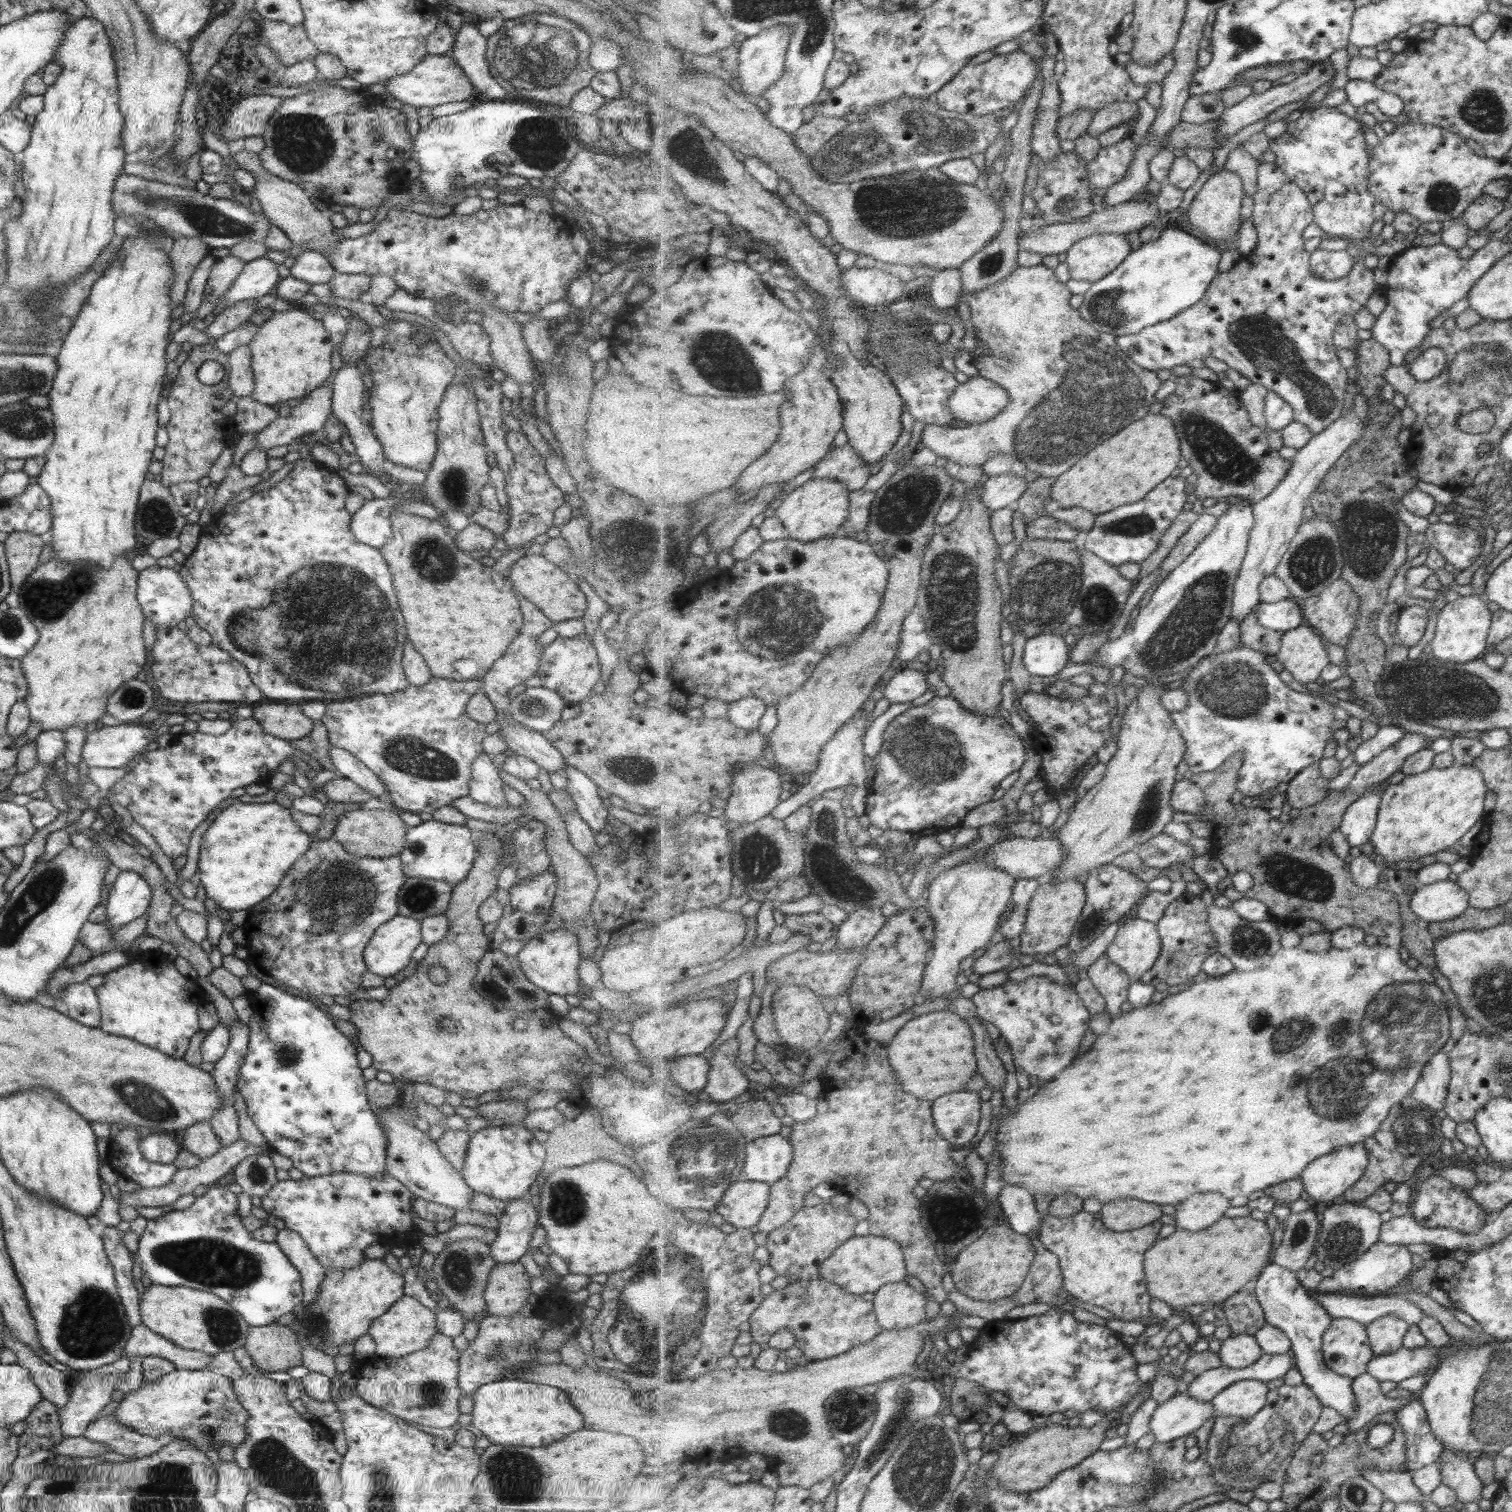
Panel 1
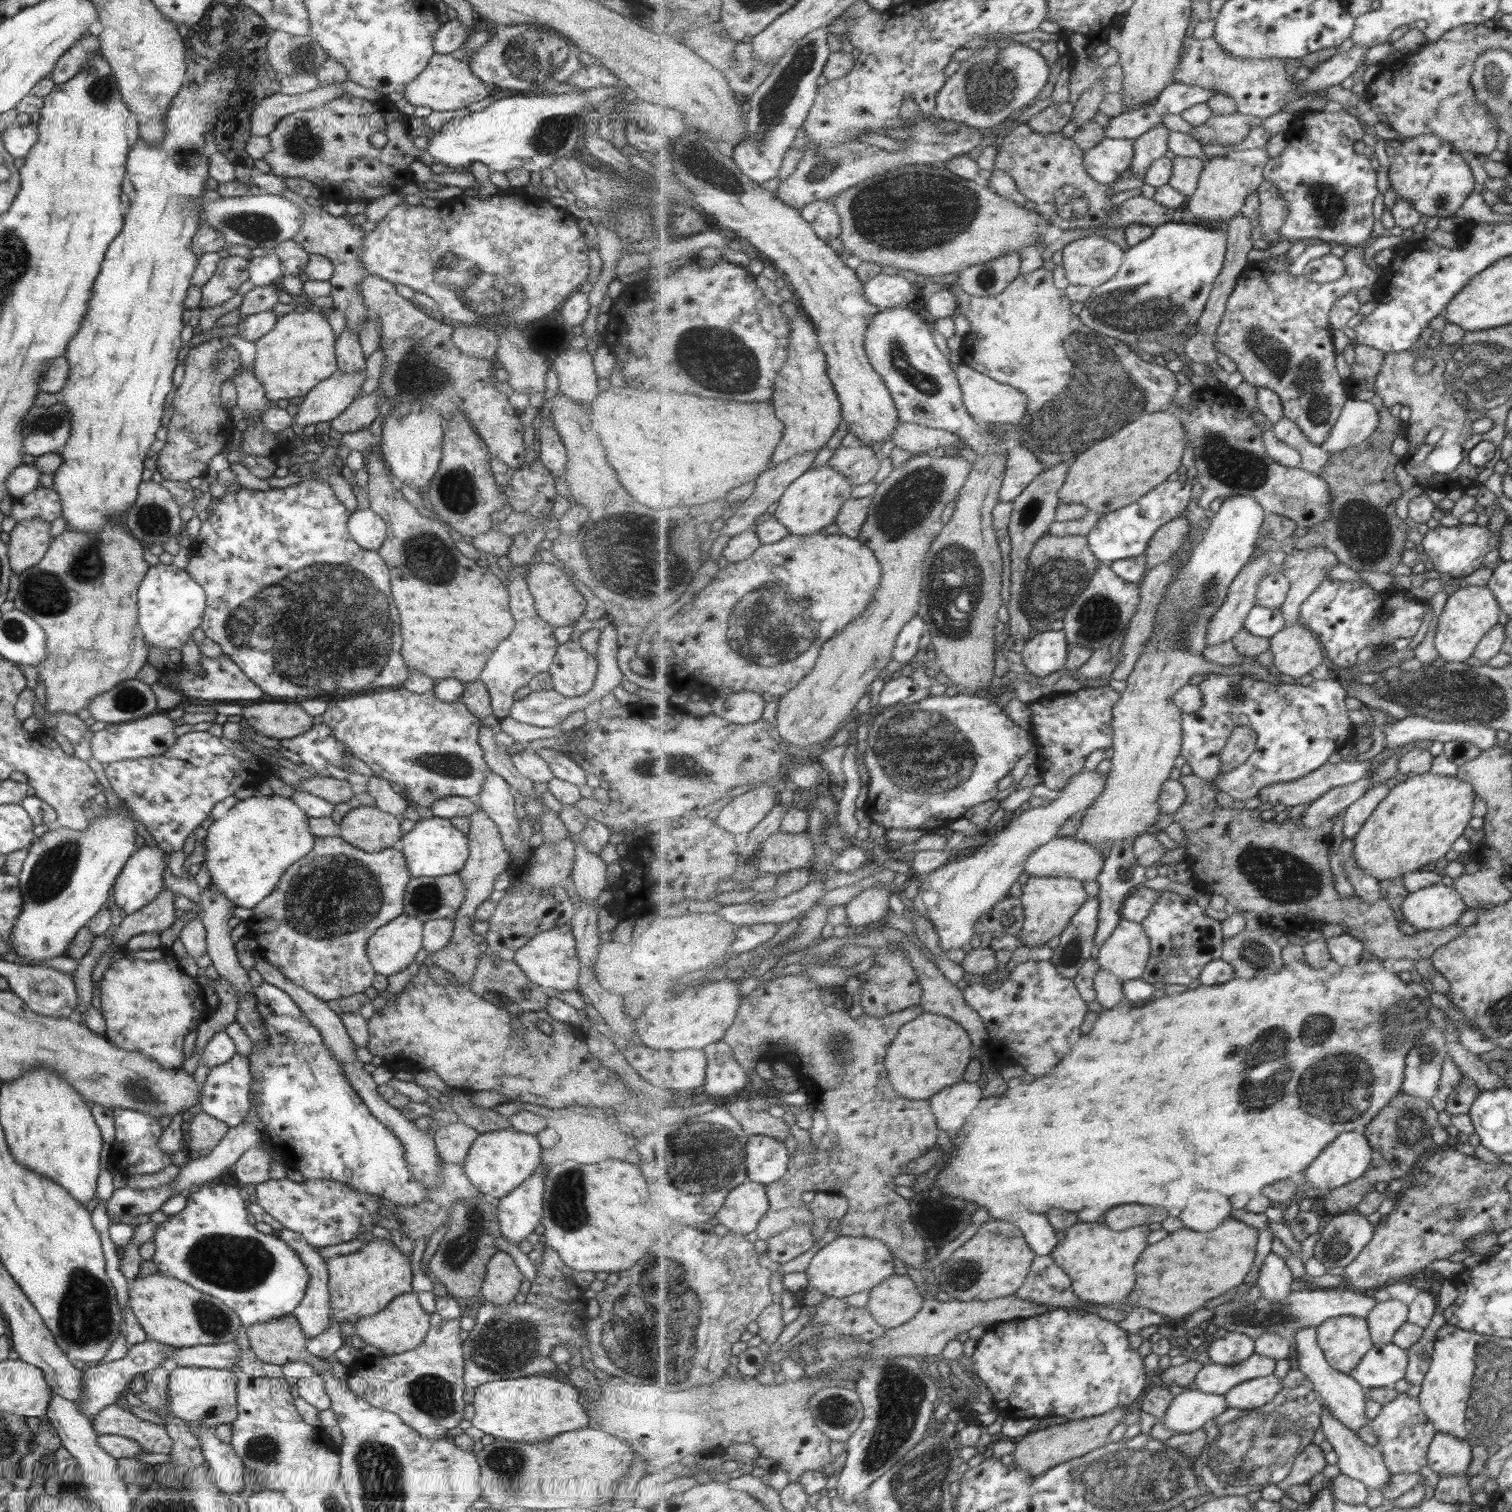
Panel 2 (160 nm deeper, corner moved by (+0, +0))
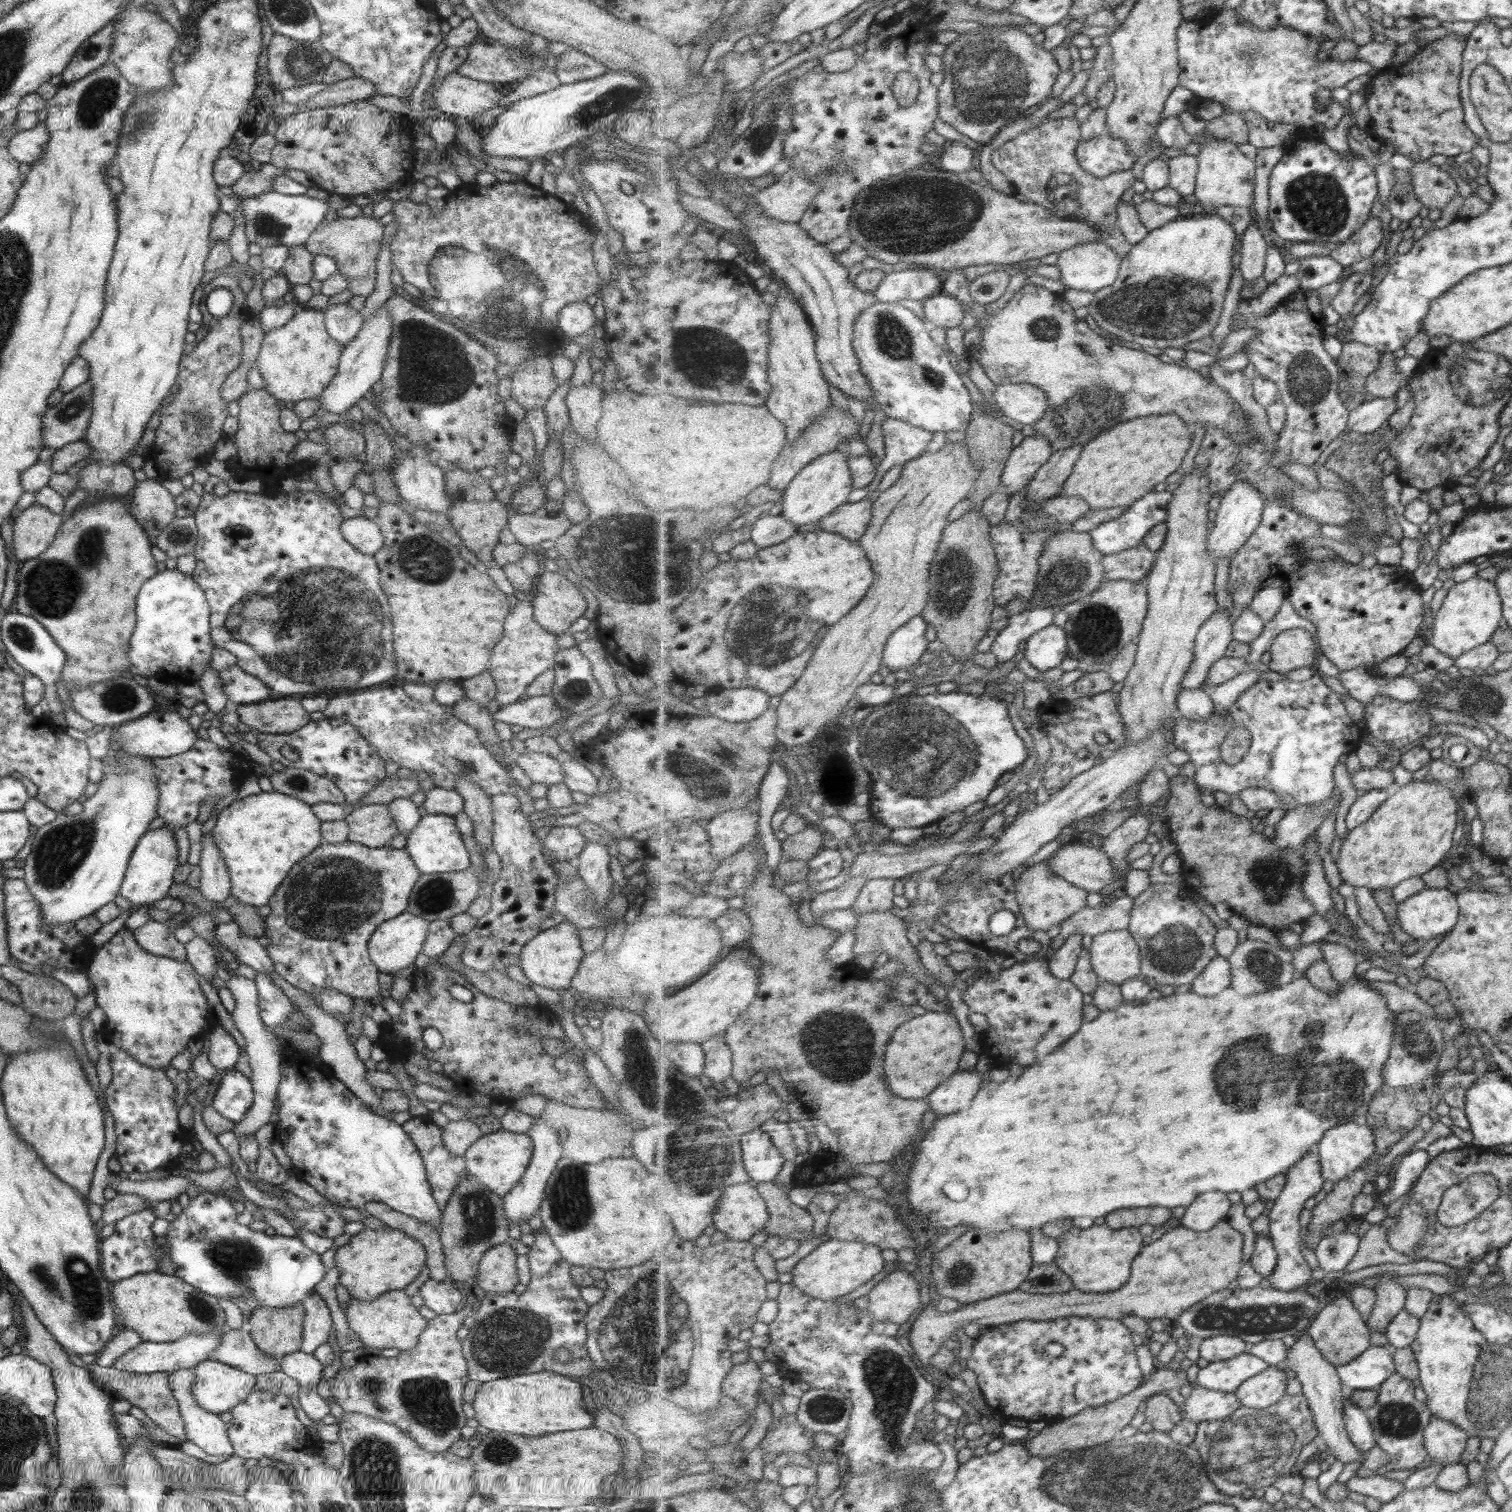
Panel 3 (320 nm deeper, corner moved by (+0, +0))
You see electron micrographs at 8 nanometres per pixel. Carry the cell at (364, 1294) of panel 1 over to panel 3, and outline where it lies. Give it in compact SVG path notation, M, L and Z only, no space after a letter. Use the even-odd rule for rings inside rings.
M383 1226L375 1230L364 1228L351 1235L334 1256L334 1265L339 1274L338 1284L344 1286L351 1297L363 1302L390 1290L404 1289L419 1274L426 1260L422 1244L403 1231Z

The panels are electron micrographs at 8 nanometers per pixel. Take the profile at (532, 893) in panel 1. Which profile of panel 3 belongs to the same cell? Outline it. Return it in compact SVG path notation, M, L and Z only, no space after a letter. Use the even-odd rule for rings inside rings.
M551 826L549 832L541 840L541 844L547 849L547 854L549 856L553 857L553 860L550 860L549 857L545 856L547 858L547 861L550 862L565 862L578 855L583 850L583 845L586 843L586 840L584 839L584 836L582 835L582 832L577 827L564 827L564 826Z

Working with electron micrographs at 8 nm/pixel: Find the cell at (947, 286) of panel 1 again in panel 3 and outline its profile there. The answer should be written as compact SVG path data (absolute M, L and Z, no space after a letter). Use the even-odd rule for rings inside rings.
M944 293L928 297L923 302L925 320L930 326L945 328L955 328L963 322L966 306L958 300Z

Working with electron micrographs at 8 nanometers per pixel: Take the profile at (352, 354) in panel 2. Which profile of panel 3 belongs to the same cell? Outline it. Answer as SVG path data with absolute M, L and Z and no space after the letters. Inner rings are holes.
M328 304L322 310L324 313L324 325L327 334L337 342L340 342L342 348L352 338L355 338L362 325L359 311L349 308L347 304Z

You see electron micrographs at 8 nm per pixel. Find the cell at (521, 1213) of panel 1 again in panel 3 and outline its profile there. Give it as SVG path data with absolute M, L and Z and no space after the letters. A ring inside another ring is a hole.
M535 1118L535 1122L529 1126L526 1135L532 1142L532 1155L529 1164L517 1184L505 1196L501 1197L506 1219L518 1226L522 1220L527 1221L540 1207L546 1182L555 1168L555 1162L561 1158L561 1146L559 1146L559 1140L557 1140L557 1132L544 1119Z

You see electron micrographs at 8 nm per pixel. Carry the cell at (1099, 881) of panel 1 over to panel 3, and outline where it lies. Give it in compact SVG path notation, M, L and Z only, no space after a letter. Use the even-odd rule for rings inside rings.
M1084 932L1072 934L1061 948L1058 948L1047 961L1050 971L1059 979L1071 980L1078 965L1080 952L1083 950Z

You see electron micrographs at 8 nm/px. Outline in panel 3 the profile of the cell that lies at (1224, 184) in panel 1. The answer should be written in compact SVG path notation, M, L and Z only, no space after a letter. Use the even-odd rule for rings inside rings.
M1213 138L1201 146L1199 170L1196 177L1196 191L1194 196L1206 206L1254 206L1256 185L1256 162L1247 158L1239 151L1234 142Z

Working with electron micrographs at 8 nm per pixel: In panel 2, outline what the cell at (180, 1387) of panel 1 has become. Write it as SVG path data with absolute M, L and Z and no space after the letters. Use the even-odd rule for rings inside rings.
M176 1367L168 1378L168 1403L156 1410L155 1415L169 1413L188 1423L199 1421L200 1425L215 1428L218 1424L231 1424L237 1410L236 1376L233 1371L208 1369L207 1367Z

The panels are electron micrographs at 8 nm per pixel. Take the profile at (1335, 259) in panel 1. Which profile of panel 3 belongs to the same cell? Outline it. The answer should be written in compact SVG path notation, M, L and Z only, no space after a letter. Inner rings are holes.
M1331 255L1304 257L1299 259L1299 263L1296 277L1300 280L1300 289L1319 290L1322 286L1337 282L1345 270Z

